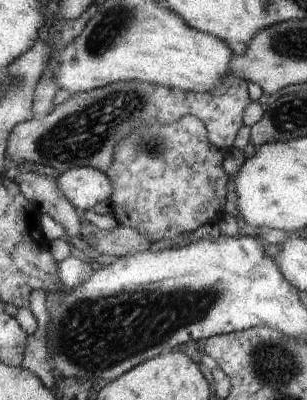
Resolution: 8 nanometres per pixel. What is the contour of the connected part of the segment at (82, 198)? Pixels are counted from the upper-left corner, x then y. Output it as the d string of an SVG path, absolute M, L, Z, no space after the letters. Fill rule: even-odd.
M72 168L62 173L57 179L60 192L78 211L90 210L112 196L110 179L106 173L97 168Z

